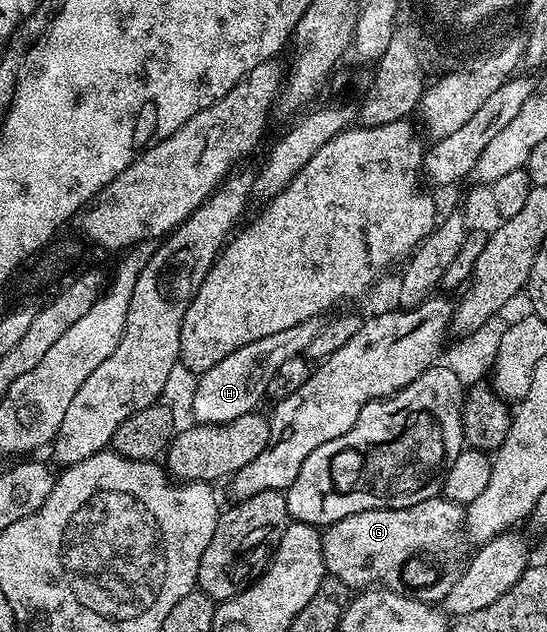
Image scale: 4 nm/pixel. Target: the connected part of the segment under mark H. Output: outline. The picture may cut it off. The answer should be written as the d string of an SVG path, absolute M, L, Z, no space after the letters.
M325 316L307 318L307 322L299 322L299 326L267 334L267 338L259 338L259 342L247 342L247 346L239 346L239 350L227 354L223 362L215 362L211 370L200 373L198 380L201 381L193 392L192 419L198 424L226 424L254 411L258 407L257 403L266 399L265 391L271 378L275 378L275 370L279 370L287 358L304 354L311 338L323 330L325 322Z

